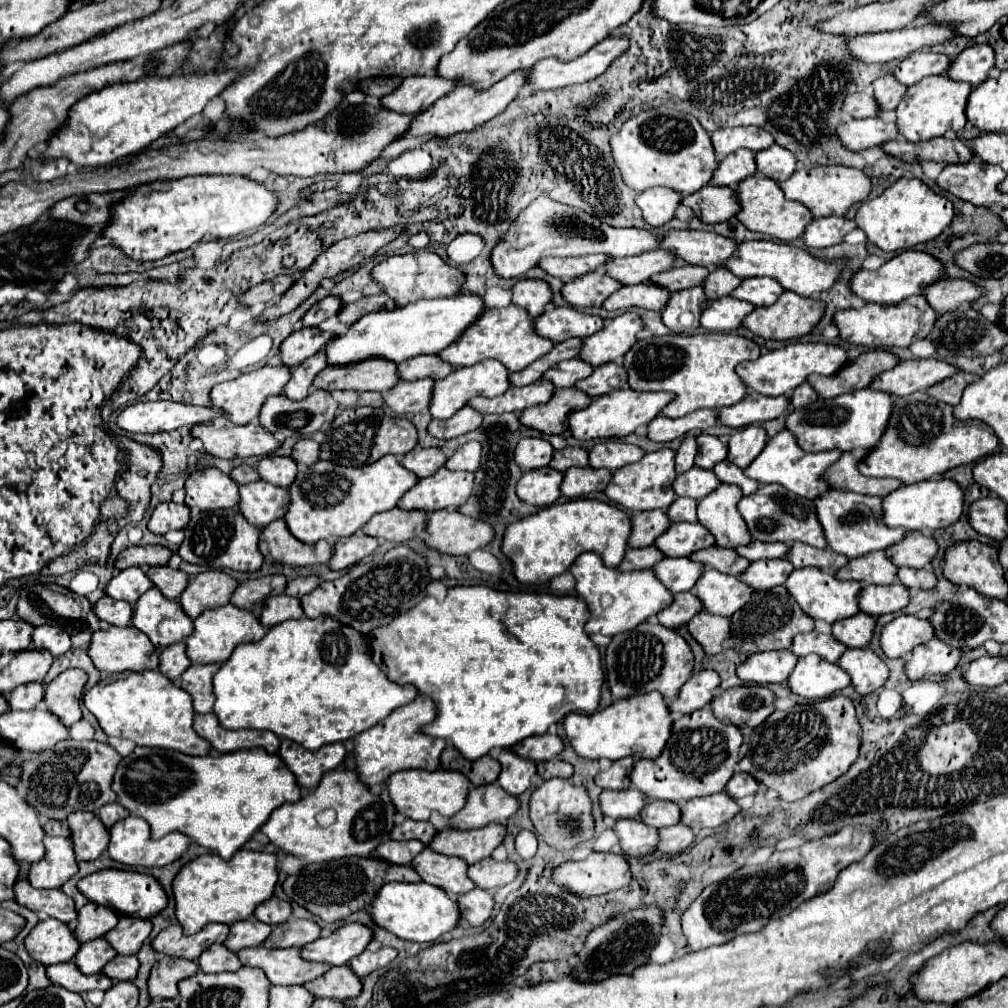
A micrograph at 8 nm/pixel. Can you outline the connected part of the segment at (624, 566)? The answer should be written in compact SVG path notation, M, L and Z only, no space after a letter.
M646 546L646 548L628 548L624 554L622 564L618 566L620 570L646 570L652 568L656 562L660 562L664 554L656 546Z

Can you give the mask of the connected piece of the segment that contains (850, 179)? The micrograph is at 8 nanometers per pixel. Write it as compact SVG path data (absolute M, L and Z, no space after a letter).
M800 166L796 172L780 184L782 192L786 194L788 200L802 202L814 218L822 216L844 216L846 210L864 200L872 188L868 176L858 170L858 168L848 168L848 166Z

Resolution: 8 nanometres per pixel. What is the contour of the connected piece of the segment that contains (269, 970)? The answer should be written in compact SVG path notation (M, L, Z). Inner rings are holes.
M254 946L254 948L236 952L236 956L244 966L262 968L270 984L282 984L282 986L300 984L302 986L326 972L324 964L302 960L298 948L268 950L264 946Z

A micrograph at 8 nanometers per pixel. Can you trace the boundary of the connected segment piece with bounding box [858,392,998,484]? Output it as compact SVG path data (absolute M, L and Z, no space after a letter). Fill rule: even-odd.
M914 392L902 398L894 398L894 410L886 426L886 434L878 440L878 446L858 464L860 474L872 478L896 478L902 484L916 484L944 474L950 468L976 462L998 448L998 438L984 422L958 422L952 416L952 406L928 396L926 392Z

